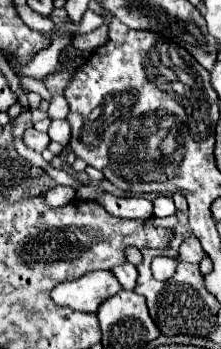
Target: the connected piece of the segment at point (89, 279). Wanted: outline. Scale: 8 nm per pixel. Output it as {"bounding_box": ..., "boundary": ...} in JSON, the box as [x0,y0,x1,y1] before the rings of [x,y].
{"bounding_box":[50,271,122,313],"boundary":[[[92,271],[80,279],[60,283],[52,289],[50,297],[60,307],[70,307],[72,311],[96,313],[100,303],[116,295],[122,287],[110,271]]]}

